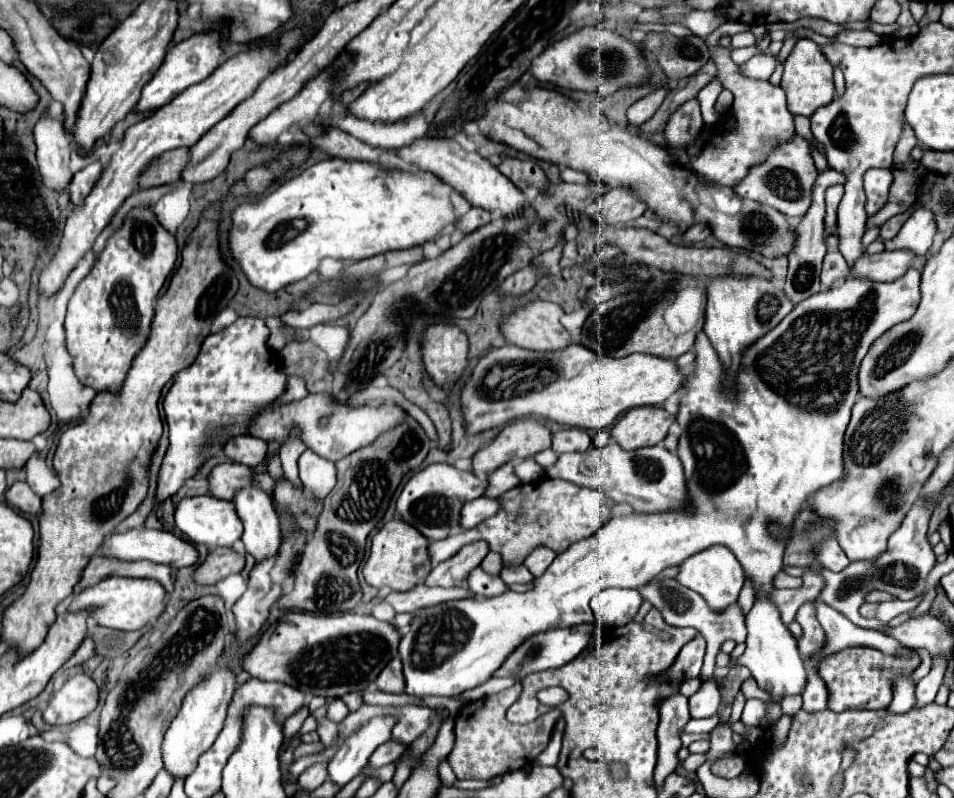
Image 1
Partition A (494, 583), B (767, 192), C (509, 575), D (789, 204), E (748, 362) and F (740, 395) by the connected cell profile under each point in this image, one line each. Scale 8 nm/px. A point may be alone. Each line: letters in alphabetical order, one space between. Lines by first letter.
A
B D
C
E F

